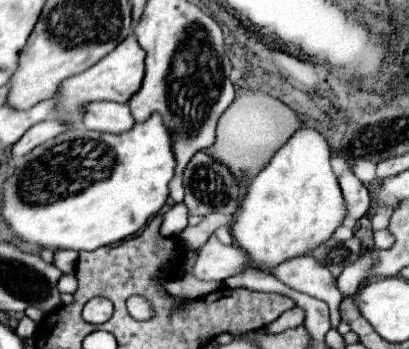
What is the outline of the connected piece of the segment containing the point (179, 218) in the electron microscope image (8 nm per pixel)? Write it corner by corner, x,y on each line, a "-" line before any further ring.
182,202
182,204
172,206
172,208
164,214
164,224
162,224
160,232
162,232
162,236
174,238
174,236
178,236
178,234
186,228
186,224
188,224
188,208
186,208
186,204

